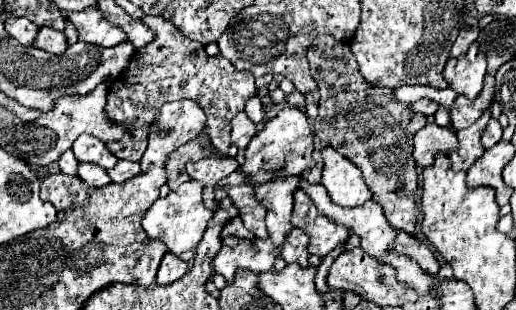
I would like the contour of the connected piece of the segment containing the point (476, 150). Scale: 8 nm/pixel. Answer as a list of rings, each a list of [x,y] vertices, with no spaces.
[[[483,113],[471,127],[457,131],[461,147],[451,153],[451,161],[453,161],[455,171],[469,171],[469,167],[483,155],[485,149],[481,145],[481,133],[483,133],[489,119],[491,119],[491,113]]]

